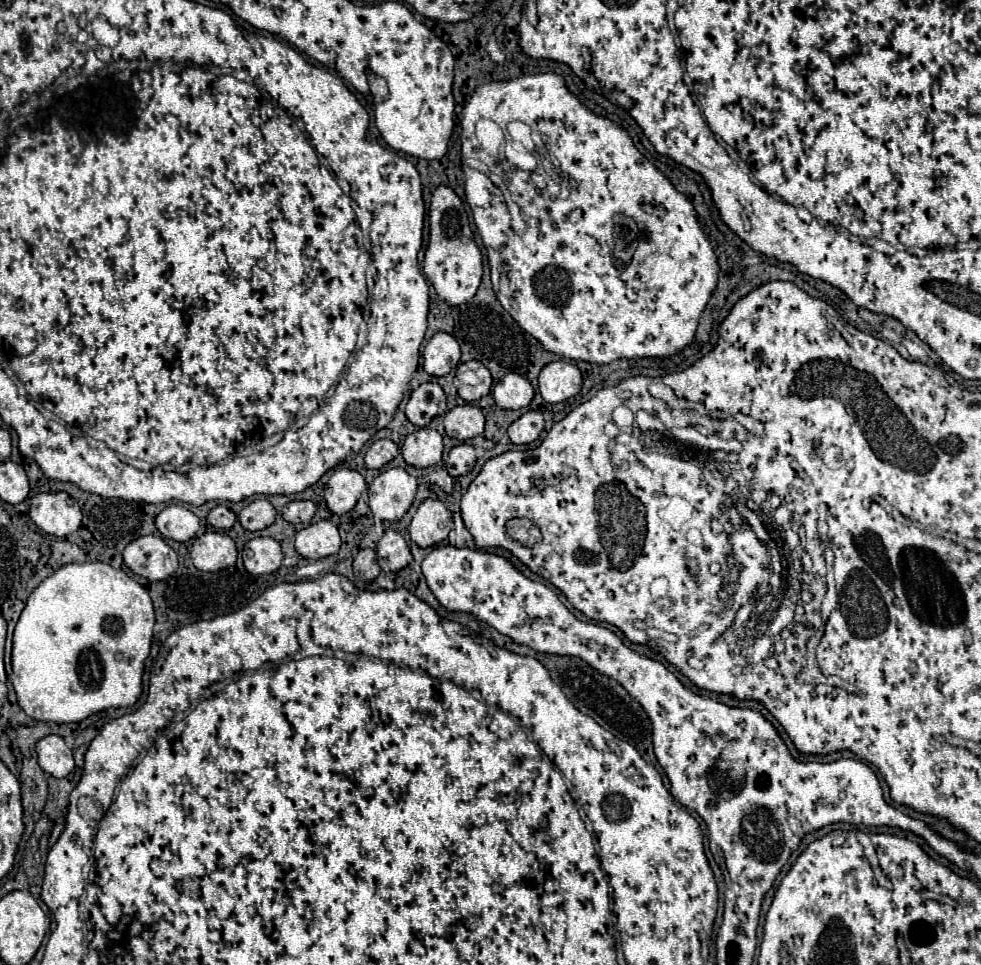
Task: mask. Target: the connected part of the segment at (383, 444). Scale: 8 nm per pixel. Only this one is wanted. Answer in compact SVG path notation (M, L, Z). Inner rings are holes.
M377 440L373 442L369 448L367 448L367 454L365 454L365 466L367 468L383 468L387 462L391 462L395 456L399 454L399 448L393 440Z

